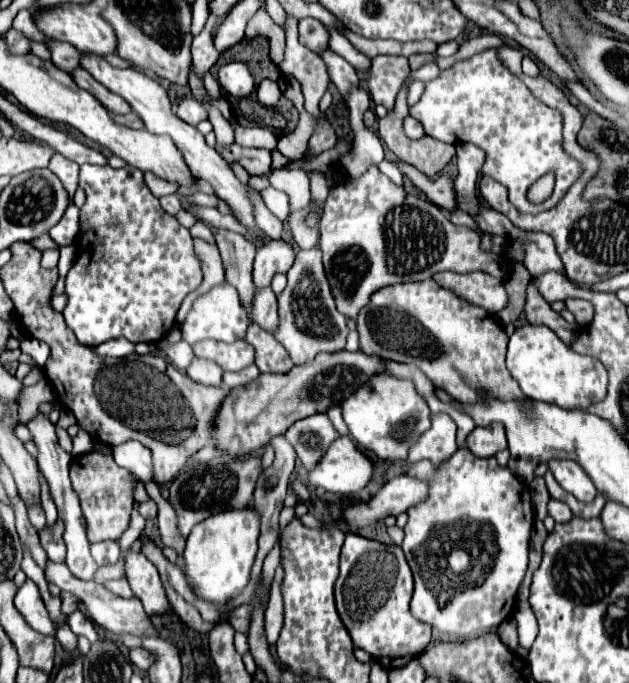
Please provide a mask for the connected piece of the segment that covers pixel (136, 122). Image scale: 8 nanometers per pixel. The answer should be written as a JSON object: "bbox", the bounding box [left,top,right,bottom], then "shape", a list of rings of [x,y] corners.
{"bbox":[112,113,144,129],"shape":[[[128,113],[128,115],[112,115],[116,119],[116,123],[122,123],[130,129],[144,129],[144,121],[136,115],[136,113]]]}

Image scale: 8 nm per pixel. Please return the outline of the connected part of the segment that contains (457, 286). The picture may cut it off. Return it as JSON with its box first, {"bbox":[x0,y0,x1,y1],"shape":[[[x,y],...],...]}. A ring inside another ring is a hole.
{"bbox":[434,271,508,313],"shape":[[[442,271],[442,273],[436,273],[434,279],[442,287],[446,287],[446,289],[454,291],[456,295],[460,295],[462,299],[484,307],[488,313],[498,313],[508,303],[504,283],[500,279],[492,279],[492,277],[484,275],[482,271],[466,273],[466,275]]]}

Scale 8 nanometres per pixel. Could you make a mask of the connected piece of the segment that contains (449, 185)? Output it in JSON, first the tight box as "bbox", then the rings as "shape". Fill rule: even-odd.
{"bbox":[398,161,458,213],"shape":[[[400,161],[400,163],[398,163],[398,169],[400,169],[406,177],[410,177],[410,181],[412,181],[416,187],[420,187],[434,205],[438,205],[438,207],[442,207],[442,209],[446,209],[446,211],[450,211],[450,213],[454,213],[454,211],[458,209],[456,195],[452,195],[452,191],[454,191],[454,177],[452,177],[450,173],[444,173],[444,175],[440,175],[436,181],[430,181],[426,175],[418,173],[418,171],[416,171],[412,165],[408,165],[408,163],[402,163],[402,161]]]}

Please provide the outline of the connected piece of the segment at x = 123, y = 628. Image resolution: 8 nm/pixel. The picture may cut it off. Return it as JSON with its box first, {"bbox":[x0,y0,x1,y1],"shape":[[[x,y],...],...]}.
{"bbox":[44,561,152,635],"shape":[[[48,561],[48,563],[46,563],[46,569],[44,569],[44,575],[46,575],[48,583],[58,585],[60,591],[68,591],[68,593],[76,595],[76,597],[80,599],[82,607],[86,609],[86,615],[88,615],[98,627],[102,627],[102,629],[106,629],[106,631],[110,631],[110,633],[116,633],[116,635],[120,635],[120,633],[140,635],[140,631],[148,629],[148,623],[152,623],[150,617],[144,613],[142,603],[140,603],[136,597],[132,597],[132,599],[120,599],[118,595],[112,595],[104,585],[100,585],[100,583],[96,583],[96,581],[84,583],[82,579],[76,579],[76,577],[68,571],[66,563]]]}

